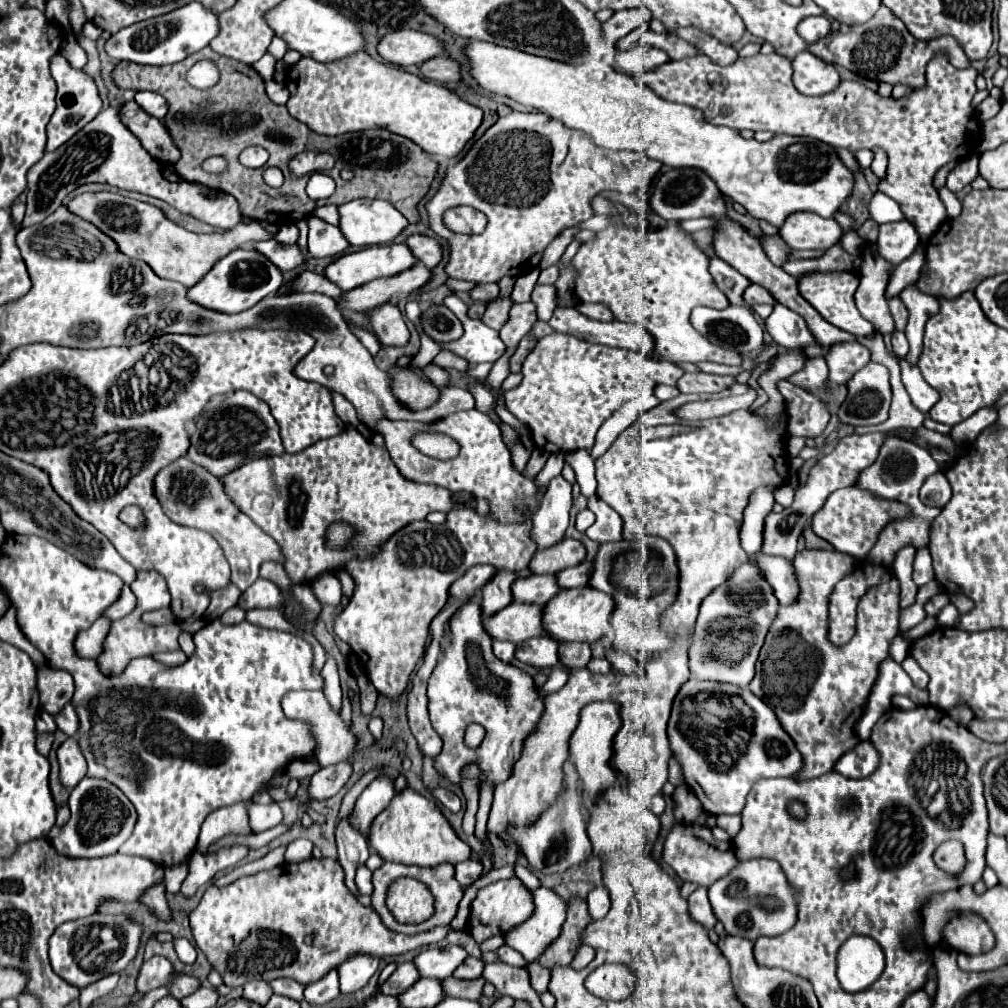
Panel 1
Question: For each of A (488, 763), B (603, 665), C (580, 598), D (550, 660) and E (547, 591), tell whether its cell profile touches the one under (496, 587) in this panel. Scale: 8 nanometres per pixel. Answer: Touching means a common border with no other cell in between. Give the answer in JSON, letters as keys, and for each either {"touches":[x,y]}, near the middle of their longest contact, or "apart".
{"A":{"touches":[480,605]},"B":"apart","C":"apart","D":"apart","E":{"touches":[511,589]}}

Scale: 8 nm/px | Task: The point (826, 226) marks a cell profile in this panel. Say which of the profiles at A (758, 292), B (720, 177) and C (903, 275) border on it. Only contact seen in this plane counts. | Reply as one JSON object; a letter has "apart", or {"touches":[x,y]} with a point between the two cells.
{"A":"apart","B":{"touches":[804,211]},"C":"apart"}

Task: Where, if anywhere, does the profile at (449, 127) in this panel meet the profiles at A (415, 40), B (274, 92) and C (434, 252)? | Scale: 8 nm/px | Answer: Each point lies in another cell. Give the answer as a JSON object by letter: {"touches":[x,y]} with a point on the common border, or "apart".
{"A":{"touches":[392,64]},"B":{"touches":[288,91]},"C":"apart"}

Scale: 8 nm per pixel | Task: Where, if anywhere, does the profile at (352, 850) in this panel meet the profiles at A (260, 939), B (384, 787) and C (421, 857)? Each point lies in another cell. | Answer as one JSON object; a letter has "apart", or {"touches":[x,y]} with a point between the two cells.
{"A":{"touches":[344,880]},"B":{"touches":[356,828]},"C":{"touches":[368,844]}}

